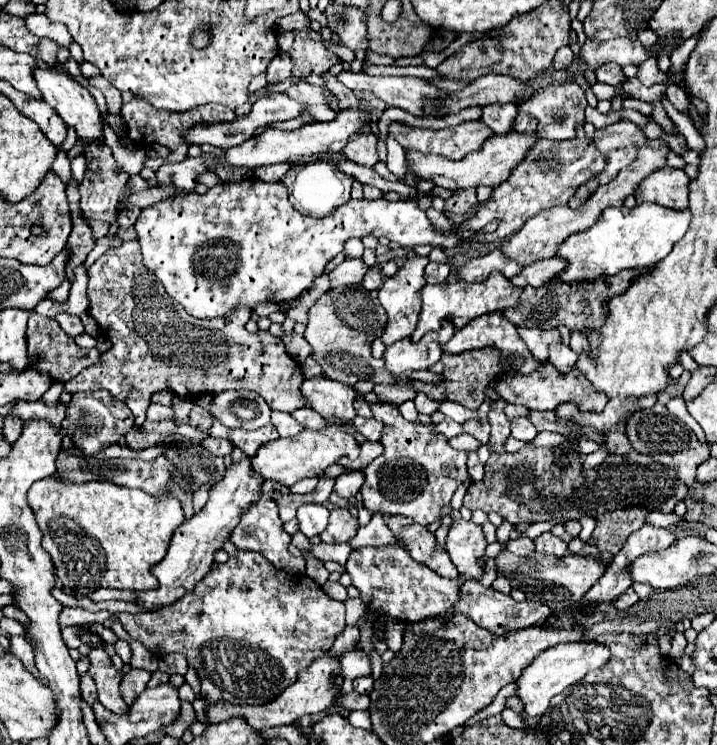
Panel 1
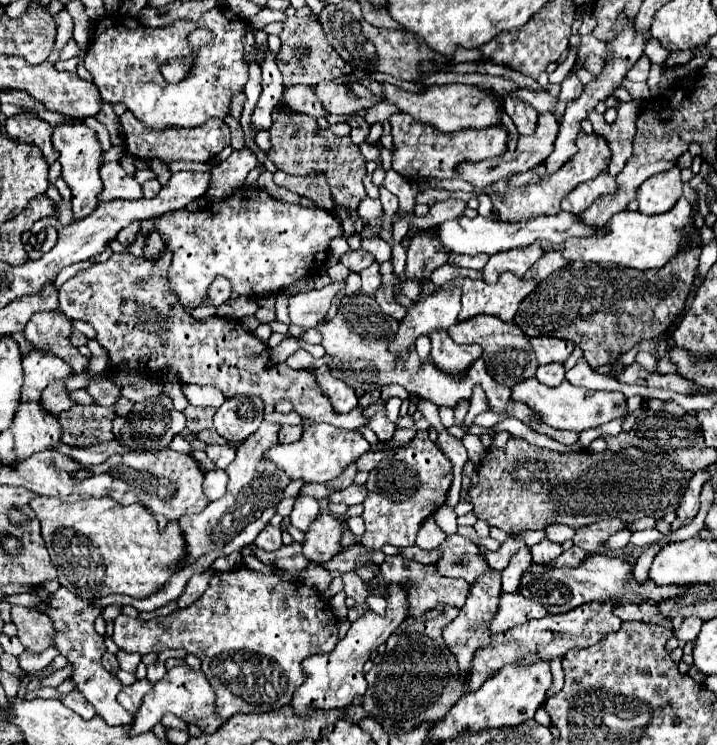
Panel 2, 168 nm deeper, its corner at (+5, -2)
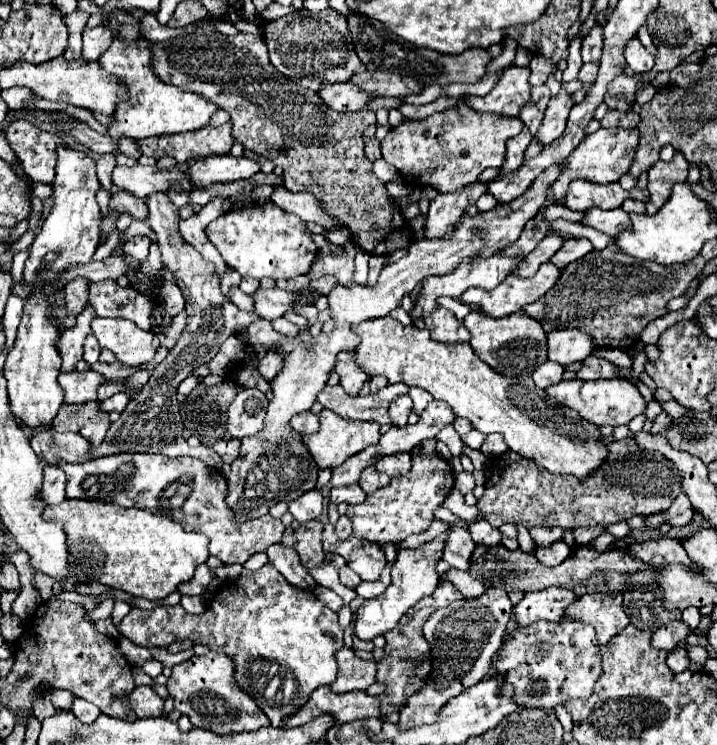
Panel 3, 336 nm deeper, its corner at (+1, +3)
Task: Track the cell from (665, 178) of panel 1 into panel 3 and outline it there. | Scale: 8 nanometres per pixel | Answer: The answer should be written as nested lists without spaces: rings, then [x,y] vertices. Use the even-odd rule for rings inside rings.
[[[675,151],[669,163],[657,161],[657,165],[649,169],[647,189],[651,193],[651,201],[647,203],[647,213],[657,213],[669,199],[673,185],[687,181],[687,169],[689,169],[689,163],[685,161],[681,151]]]

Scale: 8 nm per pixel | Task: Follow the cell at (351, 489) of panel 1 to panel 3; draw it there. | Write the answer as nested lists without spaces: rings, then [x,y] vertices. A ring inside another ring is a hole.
[[[347,485],[347,487],[333,487],[331,489],[331,503],[347,503],[347,505],[359,505],[365,501],[365,493],[359,485]]]

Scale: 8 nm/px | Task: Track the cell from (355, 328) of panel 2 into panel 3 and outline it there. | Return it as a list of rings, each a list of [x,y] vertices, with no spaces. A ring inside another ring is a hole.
[[[391,317],[363,321],[355,325],[353,331],[361,337],[361,345],[357,347],[355,361],[369,377],[383,375],[387,377],[389,383],[405,383],[429,391],[437,401],[445,401],[457,417],[469,419],[477,431],[485,435],[501,433],[511,451],[537,461],[537,465],[547,469],[549,473],[575,475],[583,481],[585,477],[589,477],[593,471],[599,469],[599,465],[605,461],[609,453],[603,441],[605,437],[599,433],[597,425],[581,419],[579,413],[573,413],[573,409],[561,405],[559,401],[553,401],[553,397],[549,397],[545,389],[533,385],[531,377],[505,377],[493,371],[473,353],[469,343],[439,343],[429,337],[427,329],[419,329],[415,325],[405,327]]]

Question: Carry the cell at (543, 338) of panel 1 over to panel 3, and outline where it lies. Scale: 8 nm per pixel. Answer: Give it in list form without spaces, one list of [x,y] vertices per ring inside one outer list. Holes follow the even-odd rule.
[[[561,329],[549,333],[549,359],[561,365],[571,365],[577,361],[585,361],[597,345],[593,345],[593,337],[589,333],[581,333],[581,329]]]

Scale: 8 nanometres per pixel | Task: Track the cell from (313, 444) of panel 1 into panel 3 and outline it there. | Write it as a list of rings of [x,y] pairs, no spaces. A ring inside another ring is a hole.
[[[323,409],[319,415],[321,427],[315,435],[307,435],[303,439],[303,443],[309,447],[315,463],[319,465],[319,469],[325,467],[339,467],[341,463],[345,463],[345,459],[349,459],[351,455],[359,453],[361,449],[369,447],[369,445],[377,445],[381,439],[381,425],[375,421],[349,421],[345,417],[337,417],[333,411]]]

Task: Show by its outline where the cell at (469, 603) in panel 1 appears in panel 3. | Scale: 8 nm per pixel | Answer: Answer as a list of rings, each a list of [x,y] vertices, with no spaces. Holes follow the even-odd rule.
[[[549,587],[543,591],[525,593],[519,605],[513,609],[517,625],[531,625],[535,621],[561,621],[565,617],[565,609],[577,601],[573,591]]]

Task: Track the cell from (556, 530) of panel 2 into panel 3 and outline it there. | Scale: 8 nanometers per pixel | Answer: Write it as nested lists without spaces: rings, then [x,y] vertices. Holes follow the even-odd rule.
[[[533,527],[531,529],[531,539],[533,539],[535,547],[549,547],[561,537],[563,537],[561,527]]]

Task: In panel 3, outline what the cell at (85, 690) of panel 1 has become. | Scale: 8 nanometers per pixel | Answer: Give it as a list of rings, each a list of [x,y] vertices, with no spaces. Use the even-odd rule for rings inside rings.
[[[75,699],[71,713],[73,713],[81,723],[85,723],[85,725],[91,725],[91,723],[101,715],[101,711],[99,711],[93,703],[83,701],[83,699]]]

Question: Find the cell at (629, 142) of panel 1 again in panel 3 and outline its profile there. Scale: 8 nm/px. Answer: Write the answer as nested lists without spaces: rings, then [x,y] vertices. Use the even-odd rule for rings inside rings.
[[[575,179],[569,185],[565,205],[571,211],[587,211],[591,207],[599,209],[615,209],[621,207],[625,199],[637,199],[637,201],[649,201],[647,189],[633,187],[631,191],[625,191],[619,183],[609,185],[597,185],[591,181]]]

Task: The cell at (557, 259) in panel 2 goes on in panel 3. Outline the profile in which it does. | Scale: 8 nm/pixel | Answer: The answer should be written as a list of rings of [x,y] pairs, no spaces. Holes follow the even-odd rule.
[[[565,239],[563,247],[551,257],[551,263],[559,269],[565,269],[565,265],[585,257],[585,253],[593,251],[593,245],[589,239]]]

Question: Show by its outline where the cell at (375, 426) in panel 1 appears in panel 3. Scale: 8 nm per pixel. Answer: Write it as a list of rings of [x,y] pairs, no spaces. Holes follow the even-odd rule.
[[[403,395],[403,397],[397,397],[391,405],[389,405],[389,417],[391,421],[401,427],[401,425],[407,425],[407,417],[413,409],[413,401],[409,395]]]

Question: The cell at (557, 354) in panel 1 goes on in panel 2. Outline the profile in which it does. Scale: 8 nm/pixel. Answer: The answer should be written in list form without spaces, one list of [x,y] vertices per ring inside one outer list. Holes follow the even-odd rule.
[[[551,362],[551,364],[545,364],[545,366],[539,366],[537,368],[537,374],[535,378],[541,382],[541,384],[547,384],[547,386],[557,386],[565,380],[565,366],[561,362]]]

